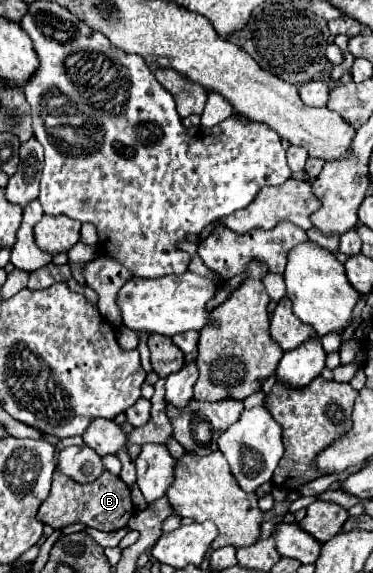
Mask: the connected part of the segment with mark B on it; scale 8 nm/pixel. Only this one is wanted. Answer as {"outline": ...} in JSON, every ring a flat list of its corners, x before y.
{"outline":[[55,470,53,488,37,512,37,518,43,524,51,524,53,528,63,528,71,522,83,522,83,524,103,530,103,532,113,532,113,530,125,528,127,520,131,516,133,516,131,490,121,480,121,476,115,476,109,470,103,470,103,474,95,482,89,482,89,484,79,484,73,478,65,476,63,472]]}

